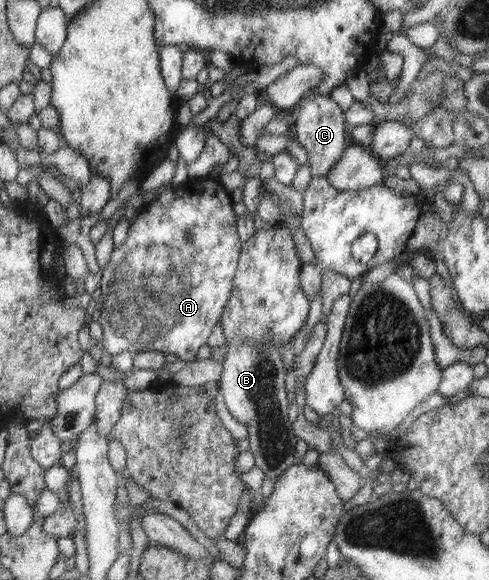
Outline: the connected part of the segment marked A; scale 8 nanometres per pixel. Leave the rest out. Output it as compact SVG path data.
M207 177L188 178L179 185L173 185L171 190L161 192L153 201L145 204L138 211L130 214L130 227L127 232L127 239L112 251L110 261L102 270L100 280L101 295L99 296L99 307L95 313L96 318L103 328L103 346L111 356L131 352L134 355L145 351L161 351L163 354L173 354L179 360L191 362L196 358L196 354L201 346L204 346L211 336L213 327L220 322L221 314L225 310L227 302L231 297L231 287L233 287L233 278L237 271L239 256L241 253L241 241L235 229L237 215L233 211L233 202L229 193L219 185L219 181L207 181Z

